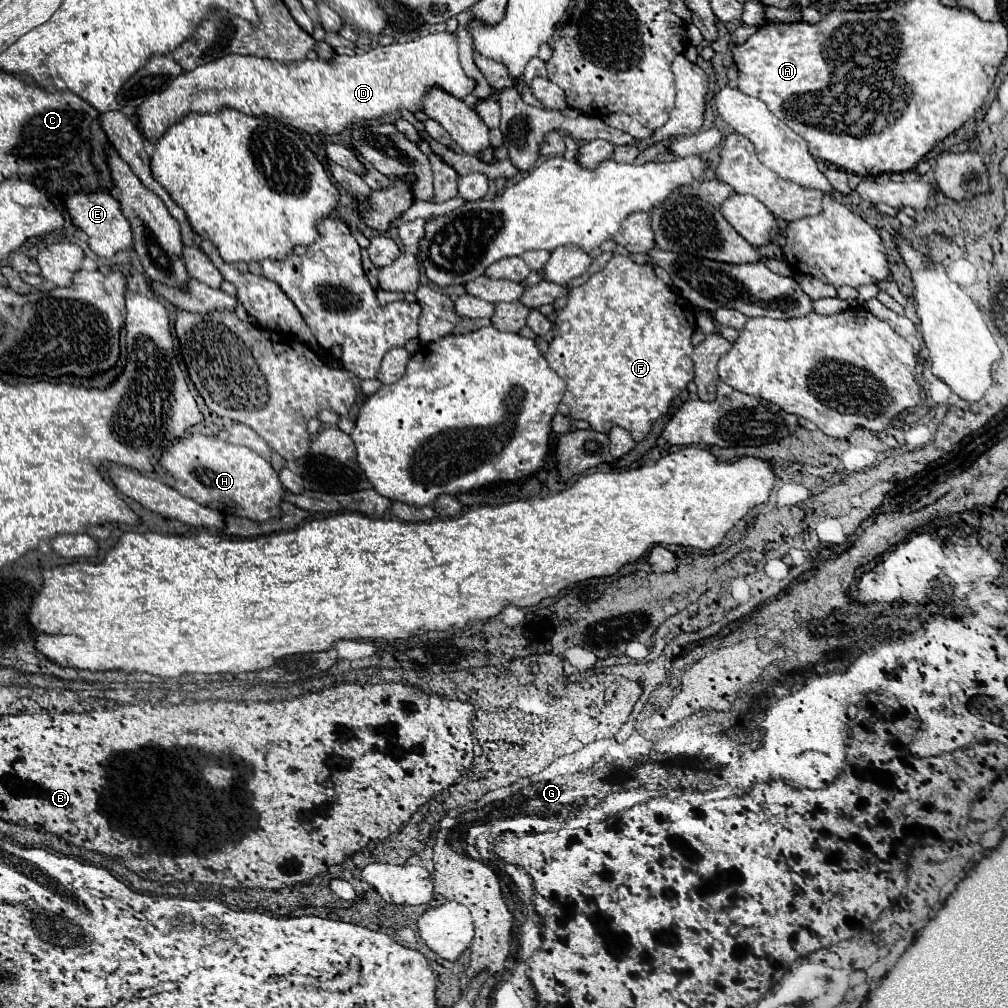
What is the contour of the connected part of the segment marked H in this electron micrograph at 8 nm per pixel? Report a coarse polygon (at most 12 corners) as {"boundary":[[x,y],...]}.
{"boundary":[[189,434],[159,464],[173,490],[265,522],[285,488],[265,458]]}

